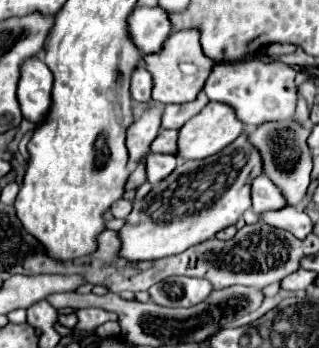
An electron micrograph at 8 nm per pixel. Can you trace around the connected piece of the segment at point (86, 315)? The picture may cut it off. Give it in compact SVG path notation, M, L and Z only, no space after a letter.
M80 308L75 311L75 314L78 318L75 328L79 330L90 330L90 332L94 332L94 328L98 328L104 322L118 320L118 314L108 312L108 310L102 310L102 308Z

